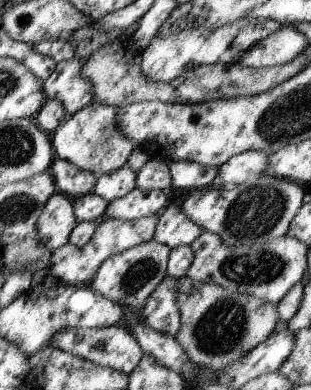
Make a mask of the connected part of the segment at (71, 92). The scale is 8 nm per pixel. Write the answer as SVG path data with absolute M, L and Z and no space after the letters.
M72 59L56 63L55 70L44 80L47 99L63 103L65 120L78 110L92 103L92 86L81 75L83 63L87 59Z

